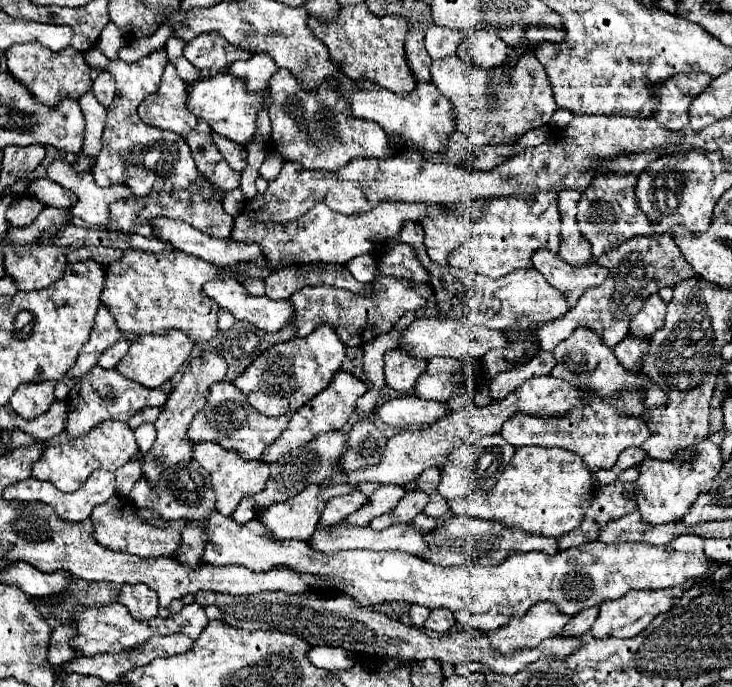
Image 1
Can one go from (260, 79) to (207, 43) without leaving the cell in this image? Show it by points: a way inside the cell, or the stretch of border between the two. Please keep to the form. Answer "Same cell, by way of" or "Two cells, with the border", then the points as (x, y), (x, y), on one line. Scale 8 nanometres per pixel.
Two cells, with the border (223, 72), (228, 66), (231, 66), (234, 62), (249, 60), (253, 56), (253, 54)

